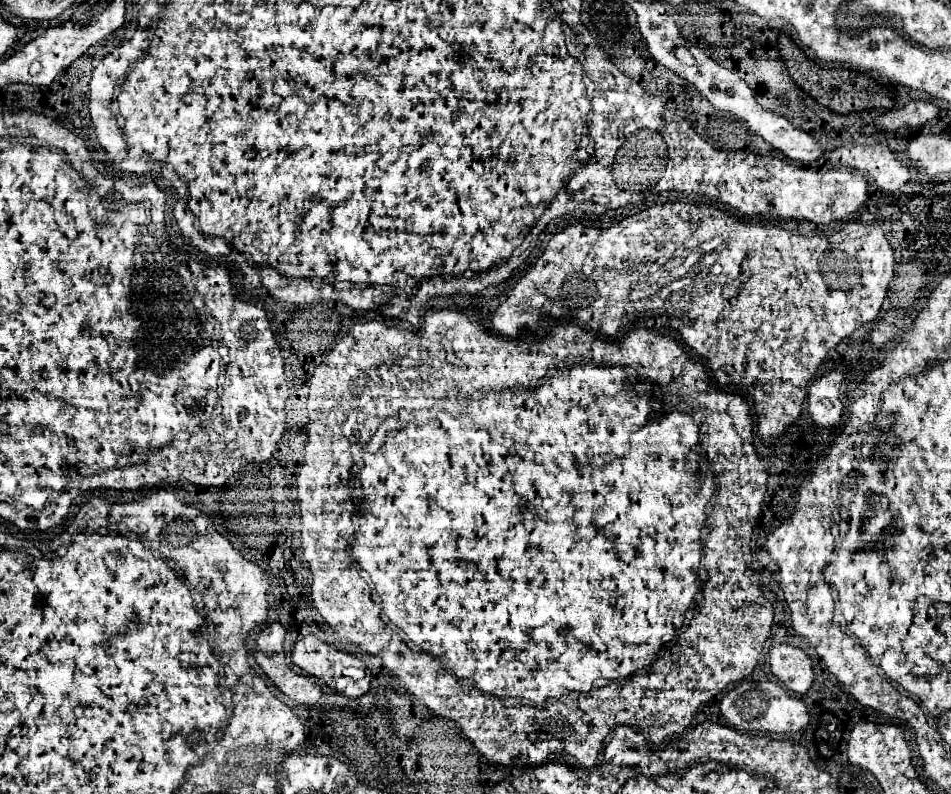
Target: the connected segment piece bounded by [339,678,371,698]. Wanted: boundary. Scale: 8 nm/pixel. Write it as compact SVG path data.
M365 678L365 680L357 682L357 684L355 682L349 682L347 688L345 688L345 692L339 692L339 694L345 694L349 698L359 698L359 696L363 696L369 690L369 684L371 684L369 678Z

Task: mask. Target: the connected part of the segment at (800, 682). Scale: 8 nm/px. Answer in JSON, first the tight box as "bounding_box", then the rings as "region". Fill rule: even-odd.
{"bounding_box":[769,644,813,694],"region":[[[779,644],[773,646],[769,652],[771,658],[771,672],[777,680],[795,694],[805,694],[813,684],[813,664],[811,658],[795,646]]]}

